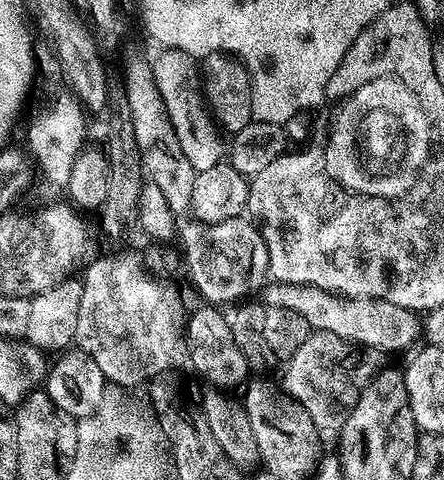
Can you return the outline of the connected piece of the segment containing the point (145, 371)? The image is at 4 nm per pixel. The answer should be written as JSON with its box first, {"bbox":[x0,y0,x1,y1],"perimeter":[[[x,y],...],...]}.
{"bbox":[75,252,187,387],"perimeter":[[[140,252],[109,253],[106,257],[95,257],[83,269],[83,299],[79,299],[79,315],[75,323],[76,348],[89,353],[91,359],[99,363],[99,371],[103,371],[106,382],[113,384],[114,381],[117,387],[144,386],[150,379],[168,374],[165,373],[168,369],[185,365],[187,345],[183,340],[183,330],[187,324],[187,310],[181,302],[180,291],[168,285],[165,282],[168,280],[151,275]]]}

